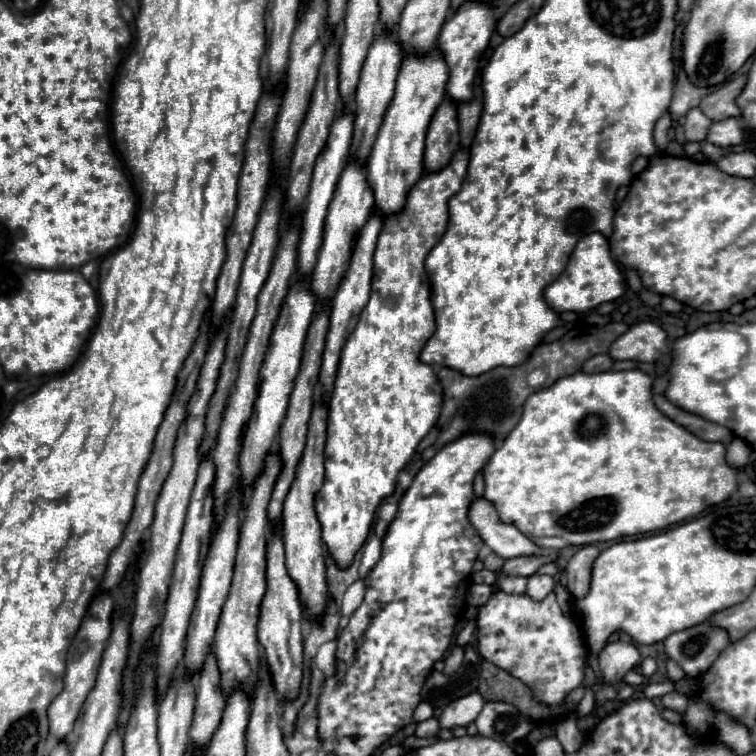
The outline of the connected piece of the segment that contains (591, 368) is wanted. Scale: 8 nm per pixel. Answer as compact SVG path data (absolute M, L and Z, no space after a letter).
M599 354L599 356L593 356L593 358L589 358L585 364L583 364L583 372L607 372L609 368L611 368L611 364L613 364L613 360L611 360L611 356L607 356L607 354Z

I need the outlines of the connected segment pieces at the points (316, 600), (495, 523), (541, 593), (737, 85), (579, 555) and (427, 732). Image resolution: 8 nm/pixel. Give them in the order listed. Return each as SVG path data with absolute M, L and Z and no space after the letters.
M321 400L315 402L313 414L309 420L309 432L307 432L307 446L303 452L303 458L297 466L295 480L291 484L291 490L283 504L283 540L285 540L285 566L289 568L289 576L293 576L293 582L297 584L299 598L303 602L305 614L313 620L321 622L325 604L327 604L327 580L325 580L325 544L321 540L321 524L315 514L315 494L319 492L323 484L323 448L325 448L325 426L327 426L327 404Z
M475 498L469 508L469 522L479 532L483 542L501 558L517 558L525 554L541 554L543 550L535 546L525 534L521 534L513 524L499 520L497 510L485 498Z
M533 574L527 580L529 580L527 582L527 594L533 600L543 600L553 590L553 584L555 584L555 580L551 576L541 576L541 574Z
M735 76L729 82L725 82L719 90L715 90L713 94L705 96L699 104L701 112L705 112L705 116L709 116L711 120L725 120L725 118L737 118L741 116L735 98L741 94L741 90L745 88L745 76Z
M587 544L587 546L581 546L569 560L565 572L567 572L567 592L571 596L583 598L589 592L591 568L597 556L599 556L599 548L595 544Z
M431 716L431 718L423 720L423 722L419 722L415 734L421 736L421 738L425 738L425 736L437 736L439 734L439 722L437 722L437 718Z

